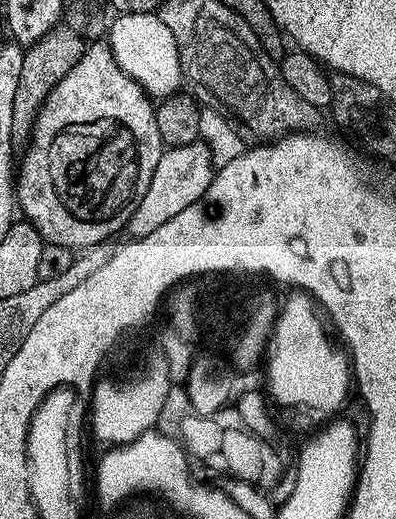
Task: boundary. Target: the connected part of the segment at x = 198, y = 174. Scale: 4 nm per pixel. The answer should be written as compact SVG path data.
M201 140L194 141L193 144L185 144L184 147L169 147L164 150L150 179L149 188L141 199L141 205L130 217L128 234L135 239L152 234L161 227L161 224L173 219L178 212L185 211L190 203L195 203L208 190L214 174L215 164L211 151Z

